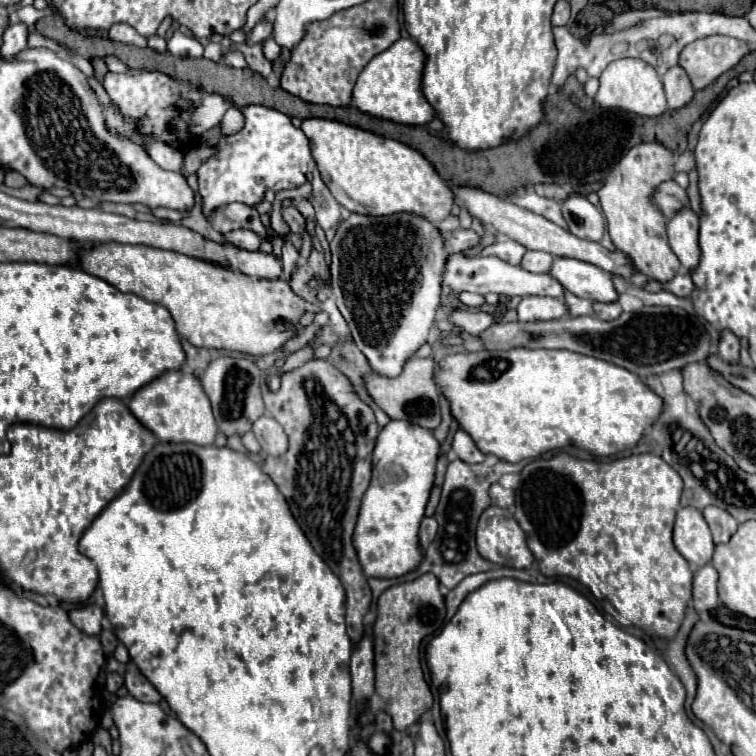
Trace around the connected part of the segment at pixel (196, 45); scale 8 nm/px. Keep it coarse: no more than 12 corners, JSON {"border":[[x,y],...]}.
{"border":[[174,31],[166,43],[176,57],[200,57],[198,39]]}

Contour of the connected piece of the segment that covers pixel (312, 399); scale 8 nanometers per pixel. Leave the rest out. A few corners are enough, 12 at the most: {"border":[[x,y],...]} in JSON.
{"border":[[326,359],[264,393],[290,449],[260,463],[346,589],[370,587],[352,531],[380,427]]}

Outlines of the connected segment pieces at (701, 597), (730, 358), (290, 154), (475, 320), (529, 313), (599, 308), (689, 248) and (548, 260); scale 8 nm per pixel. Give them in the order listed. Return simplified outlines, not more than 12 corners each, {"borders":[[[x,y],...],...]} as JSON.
{"borders":[[[712,565],[694,573],[696,611],[718,607],[718,573]],[[730,329],[720,331],[718,353],[726,363],[738,361],[738,337]],[[244,107],[198,169],[204,215],[306,183],[312,155],[288,115]],[[452,309],[446,319],[478,337],[494,323],[482,311]],[[524,297],[518,321],[548,321],[568,313],[554,297]],[[594,303],[596,317],[614,321],[622,307],[614,303]],[[682,209],[666,225],[680,263],[700,263],[698,215]],[[526,251],[520,267],[532,273],[548,273],[554,255]]]}

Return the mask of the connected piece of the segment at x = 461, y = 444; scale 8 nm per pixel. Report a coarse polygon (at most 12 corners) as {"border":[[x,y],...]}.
{"border":[[462,429],[454,433],[452,451],[466,463],[482,463],[486,455]]}

